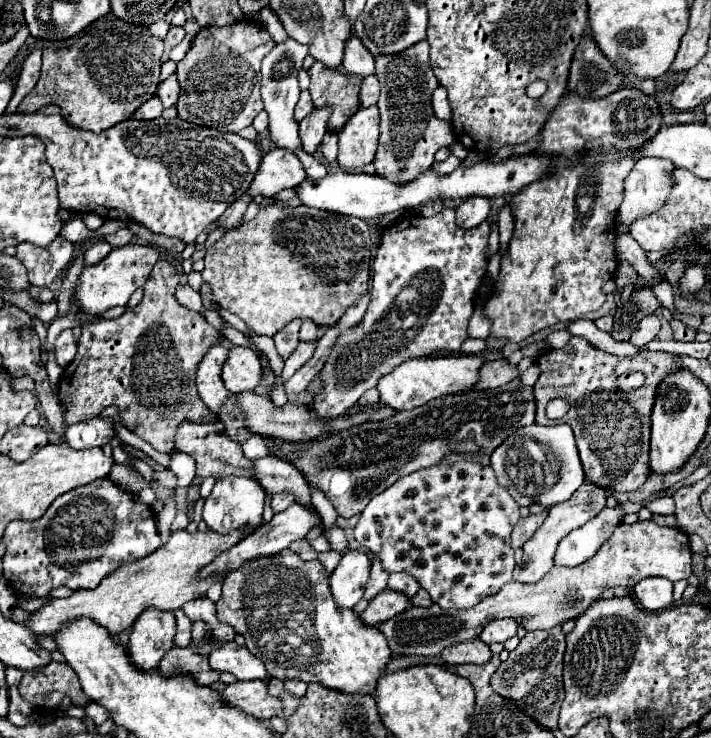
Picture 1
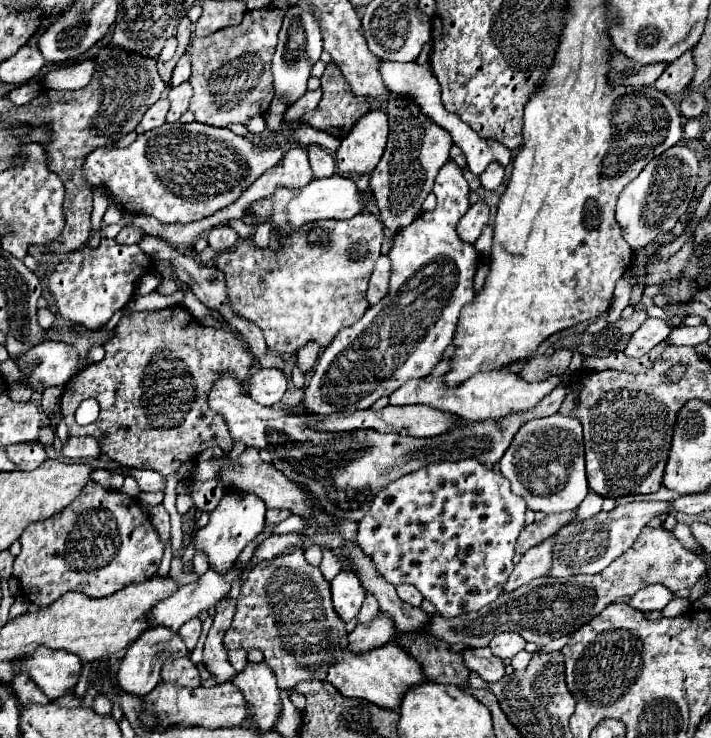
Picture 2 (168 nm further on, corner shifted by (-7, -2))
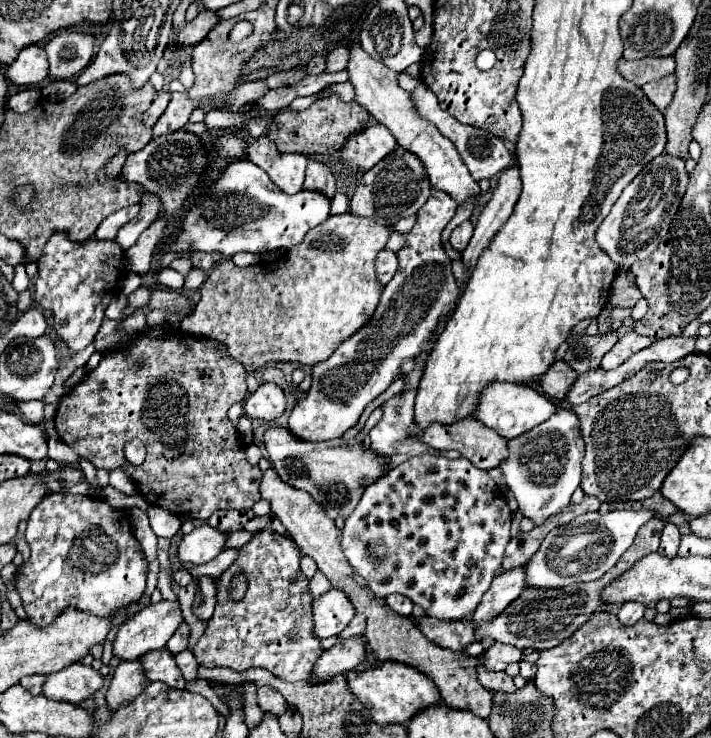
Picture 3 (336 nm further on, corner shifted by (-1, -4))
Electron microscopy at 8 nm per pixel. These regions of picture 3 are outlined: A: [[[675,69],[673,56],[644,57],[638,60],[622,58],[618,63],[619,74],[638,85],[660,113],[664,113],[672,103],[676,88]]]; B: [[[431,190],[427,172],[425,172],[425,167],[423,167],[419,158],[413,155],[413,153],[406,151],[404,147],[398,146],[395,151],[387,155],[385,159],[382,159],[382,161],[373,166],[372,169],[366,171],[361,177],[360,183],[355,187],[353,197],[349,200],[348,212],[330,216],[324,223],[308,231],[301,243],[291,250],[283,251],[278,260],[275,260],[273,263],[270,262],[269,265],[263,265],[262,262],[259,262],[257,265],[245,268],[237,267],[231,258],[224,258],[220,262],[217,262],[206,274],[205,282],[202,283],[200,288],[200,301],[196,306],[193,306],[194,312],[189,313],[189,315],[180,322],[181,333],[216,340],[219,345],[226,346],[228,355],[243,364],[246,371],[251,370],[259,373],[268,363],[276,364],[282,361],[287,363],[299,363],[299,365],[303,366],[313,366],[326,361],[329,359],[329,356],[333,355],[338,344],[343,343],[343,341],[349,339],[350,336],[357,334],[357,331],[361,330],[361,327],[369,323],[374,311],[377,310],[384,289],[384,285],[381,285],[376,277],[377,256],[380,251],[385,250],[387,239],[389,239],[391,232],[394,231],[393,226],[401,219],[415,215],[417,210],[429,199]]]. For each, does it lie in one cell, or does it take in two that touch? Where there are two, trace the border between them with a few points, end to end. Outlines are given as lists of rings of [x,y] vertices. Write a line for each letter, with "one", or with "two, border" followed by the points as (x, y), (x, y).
A: two, border (673, 74), (650, 80), (640, 87)
B: two, border (348, 212), (357, 216), (372, 218), (376, 222), (389, 225), (392, 228)

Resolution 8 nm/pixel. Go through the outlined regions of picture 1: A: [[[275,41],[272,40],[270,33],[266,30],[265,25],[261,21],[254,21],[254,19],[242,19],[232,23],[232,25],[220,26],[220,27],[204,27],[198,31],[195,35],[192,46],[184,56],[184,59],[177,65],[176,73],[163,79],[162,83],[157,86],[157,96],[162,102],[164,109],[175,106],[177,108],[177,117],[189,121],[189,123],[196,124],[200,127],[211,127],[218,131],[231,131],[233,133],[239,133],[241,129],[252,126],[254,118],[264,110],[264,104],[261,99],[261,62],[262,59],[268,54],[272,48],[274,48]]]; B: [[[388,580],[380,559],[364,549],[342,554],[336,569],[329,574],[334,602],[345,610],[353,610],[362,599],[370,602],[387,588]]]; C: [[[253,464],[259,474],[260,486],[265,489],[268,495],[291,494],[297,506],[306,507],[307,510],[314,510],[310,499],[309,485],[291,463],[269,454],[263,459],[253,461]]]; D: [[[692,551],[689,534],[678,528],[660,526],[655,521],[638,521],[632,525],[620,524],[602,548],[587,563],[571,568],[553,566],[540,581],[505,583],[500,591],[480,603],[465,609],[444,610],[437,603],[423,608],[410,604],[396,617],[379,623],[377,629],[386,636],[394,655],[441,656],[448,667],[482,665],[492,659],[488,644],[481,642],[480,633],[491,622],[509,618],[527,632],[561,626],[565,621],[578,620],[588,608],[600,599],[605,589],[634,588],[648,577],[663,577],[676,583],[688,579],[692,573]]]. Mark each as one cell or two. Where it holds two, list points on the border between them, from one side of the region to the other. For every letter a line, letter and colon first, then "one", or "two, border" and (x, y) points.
A: two, border (176, 74), (180, 92), (175, 106)
B: two, border (372, 556), (370, 558), (369, 574), (365, 582), (363, 598)
C: one
D: two, border (478, 638), (449, 645), (440, 653), (441, 655)

